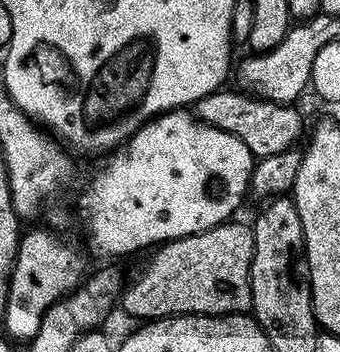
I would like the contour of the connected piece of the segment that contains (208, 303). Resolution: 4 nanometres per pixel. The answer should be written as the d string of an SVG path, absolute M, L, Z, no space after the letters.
M230 219L224 225L208 229L206 233L196 233L176 241L166 241L149 261L145 274L124 290L119 302L133 317L160 319L174 315L228 315L248 314L253 308L251 295L251 259L253 258L253 231L248 224L240 225L237 219Z

